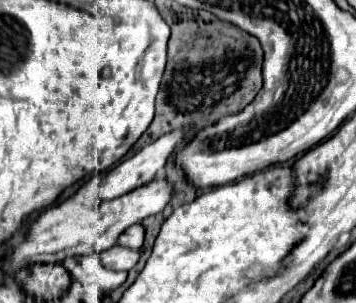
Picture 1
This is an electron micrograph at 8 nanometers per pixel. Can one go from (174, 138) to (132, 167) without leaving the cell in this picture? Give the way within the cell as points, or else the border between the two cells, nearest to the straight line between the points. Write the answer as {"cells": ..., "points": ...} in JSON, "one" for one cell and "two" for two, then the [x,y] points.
{"cells":"one","points":[[140,168]]}

